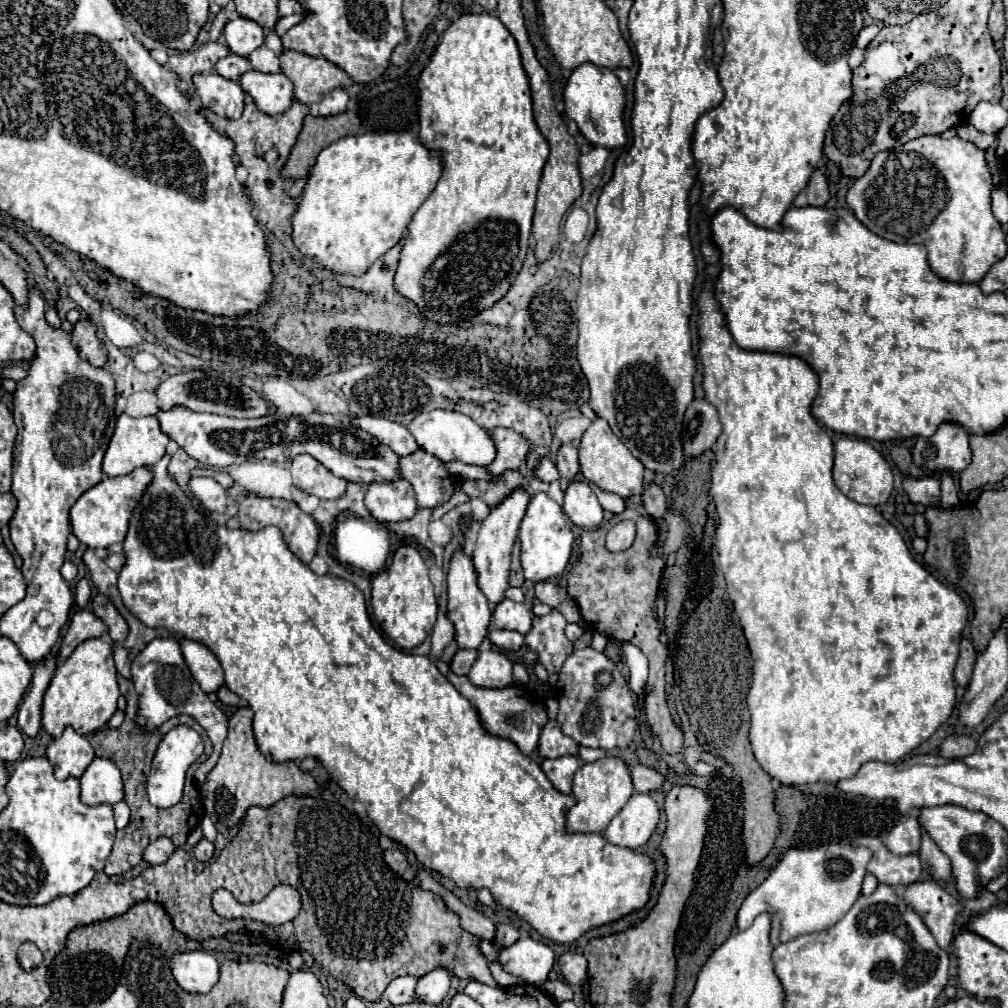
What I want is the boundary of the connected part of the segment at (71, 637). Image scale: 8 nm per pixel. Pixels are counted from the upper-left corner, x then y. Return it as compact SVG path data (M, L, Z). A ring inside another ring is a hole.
M79 610L69 622L69 630L59 646L59 660L63 662L81 642L89 638L101 638L107 634L107 626L91 610Z

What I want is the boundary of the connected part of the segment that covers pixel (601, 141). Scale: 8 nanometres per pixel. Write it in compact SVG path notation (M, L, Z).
M591 62L579 64L565 88L563 88L563 102L565 102L565 114L577 122L581 134L593 144L603 148L623 148L627 144L627 132L623 128L623 86L619 84L619 78L609 70L595 66Z

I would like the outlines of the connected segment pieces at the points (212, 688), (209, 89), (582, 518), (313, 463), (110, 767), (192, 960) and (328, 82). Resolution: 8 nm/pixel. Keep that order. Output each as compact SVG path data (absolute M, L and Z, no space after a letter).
M181 638L181 652L183 658L193 674L193 678L199 682L199 686L205 692L217 692L217 688L223 684L223 668L215 654L201 642Z
M193 74L195 92L203 104L221 118L239 118L243 112L245 92L239 82L219 74Z
M573 480L567 486L561 508L565 516L579 528L597 528L603 520L603 508L585 482Z
M301 454L291 462L291 476L299 490L325 500L341 498L349 484L345 478L333 476L325 466L307 454Z
M95 758L79 782L81 802L87 806L117 804L123 800L123 782L119 768L107 758Z
M209 952L175 954L173 976L185 992L207 994L219 980L219 962Z
M285 50L281 54L281 70L295 84L295 98L303 104L321 102L331 90L353 84L349 74L327 58L295 50Z

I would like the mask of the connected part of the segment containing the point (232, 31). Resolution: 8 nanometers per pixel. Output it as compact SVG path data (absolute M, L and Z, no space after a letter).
M235 16L225 24L223 38L233 54L247 58L255 48L263 44L263 28L249 18Z

